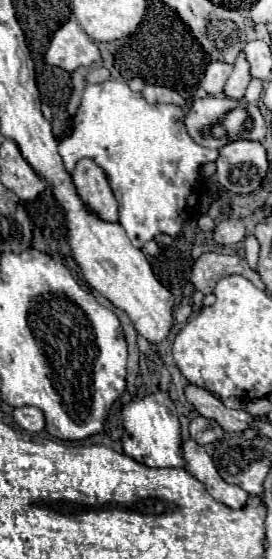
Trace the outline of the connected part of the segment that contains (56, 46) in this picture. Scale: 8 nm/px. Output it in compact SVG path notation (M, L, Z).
M76 21L64 23L52 37L44 61L72 73L78 67L90 67L100 59L96 43L80 29Z

